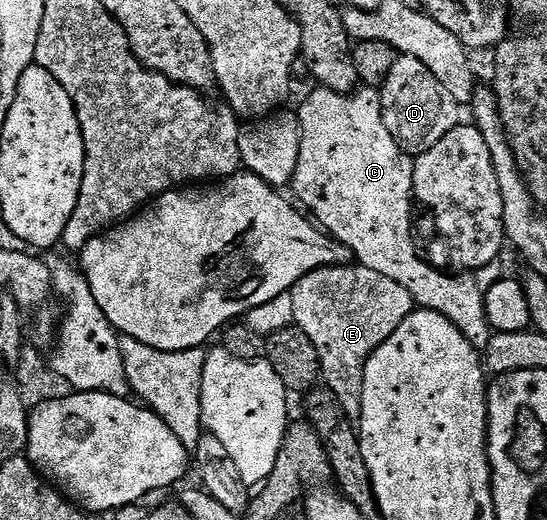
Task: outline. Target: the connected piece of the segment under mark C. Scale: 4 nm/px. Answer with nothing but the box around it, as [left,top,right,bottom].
[290,86,504,349]

